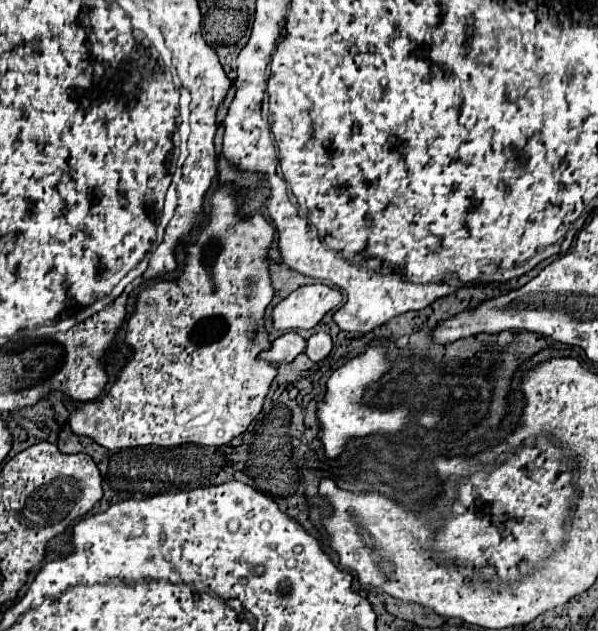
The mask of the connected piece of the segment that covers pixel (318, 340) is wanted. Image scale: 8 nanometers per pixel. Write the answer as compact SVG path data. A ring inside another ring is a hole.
M323 331L315 333L313 337L309 337L307 341L307 349L305 349L305 355L311 359L311 361L321 361L329 355L333 343L331 343L331 337Z

